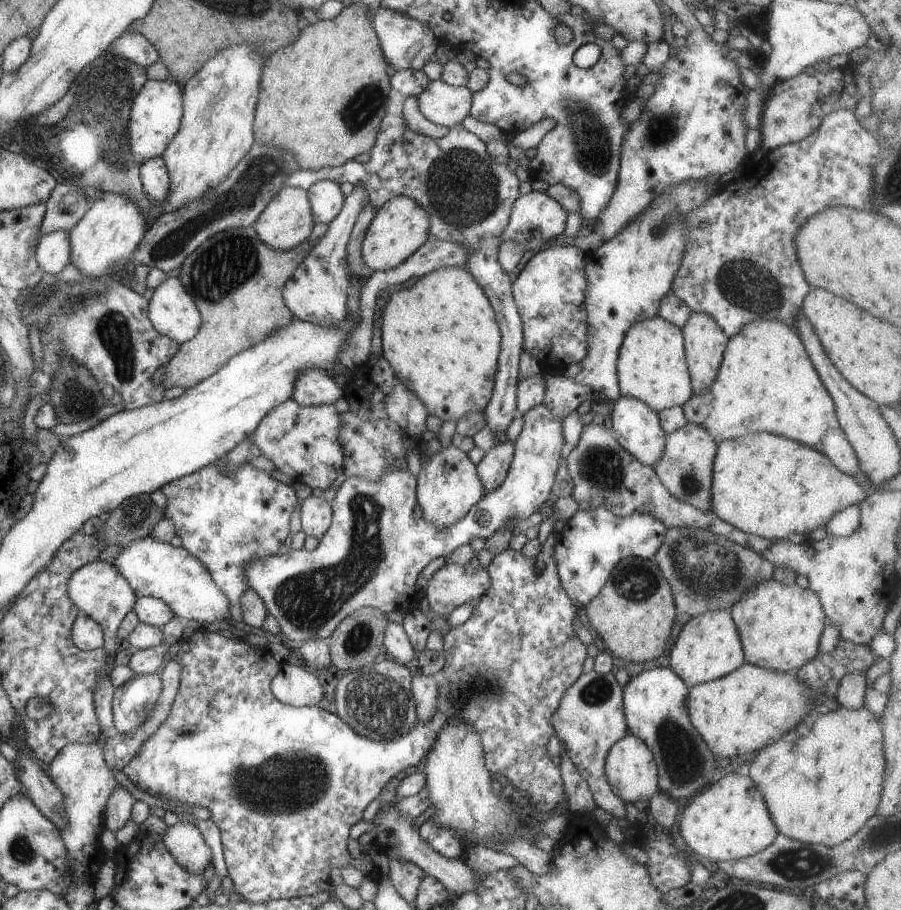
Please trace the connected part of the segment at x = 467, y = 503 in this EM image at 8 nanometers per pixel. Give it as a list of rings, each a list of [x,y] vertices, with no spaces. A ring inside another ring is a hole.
[[[454,445],[441,447],[432,456],[420,452],[420,473],[416,483],[417,502],[422,508],[424,520],[438,528],[448,528],[455,522],[460,522],[484,496],[477,466],[470,460],[468,453]]]

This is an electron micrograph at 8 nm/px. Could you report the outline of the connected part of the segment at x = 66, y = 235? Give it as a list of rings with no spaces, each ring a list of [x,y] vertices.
[[[70,230],[42,235],[37,245],[37,262],[44,273],[58,274],[70,263]]]

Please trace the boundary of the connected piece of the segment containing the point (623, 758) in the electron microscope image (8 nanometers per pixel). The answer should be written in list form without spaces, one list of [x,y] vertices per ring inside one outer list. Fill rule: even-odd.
[[[634,735],[624,736],[610,748],[605,760],[605,771],[614,794],[623,802],[650,800],[659,791],[659,770],[654,755],[648,746]]]

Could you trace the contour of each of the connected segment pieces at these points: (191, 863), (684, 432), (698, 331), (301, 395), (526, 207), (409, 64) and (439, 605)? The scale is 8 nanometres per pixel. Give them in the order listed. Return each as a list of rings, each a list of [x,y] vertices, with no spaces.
[[[180,822],[168,826],[162,834],[162,840],[174,860],[192,874],[204,874],[212,862],[212,850],[204,841],[200,829],[190,822]]]
[[[687,422],[682,428],[666,433],[664,454],[654,464],[653,469],[674,498],[702,512],[713,512],[710,506],[712,500],[710,486],[712,486],[712,467],[718,445],[708,434],[708,430],[694,422]]]
[[[693,312],[681,329],[693,394],[702,394],[718,374],[729,338],[708,314]]]
[[[310,368],[296,378],[292,397],[300,406],[334,404],[344,397],[344,389],[334,382],[333,374],[324,368]]]
[[[532,191],[530,194],[520,195],[520,198],[512,206],[512,214],[510,214],[506,229],[502,233],[502,243],[506,240],[514,240],[524,246],[525,251],[540,248],[548,240],[564,234],[567,217],[568,212],[564,210],[564,207],[545,192]]]
[[[379,4],[372,7],[372,26],[376,31],[380,46],[387,63],[397,70],[420,70],[429,61],[433,60],[434,52],[438,48],[440,38],[432,28],[424,22],[418,22],[407,14],[401,14],[395,10],[382,8]]]
[[[446,564],[429,580],[426,598],[434,614],[448,617],[454,608],[485,595],[490,585],[490,575],[482,567]]]

